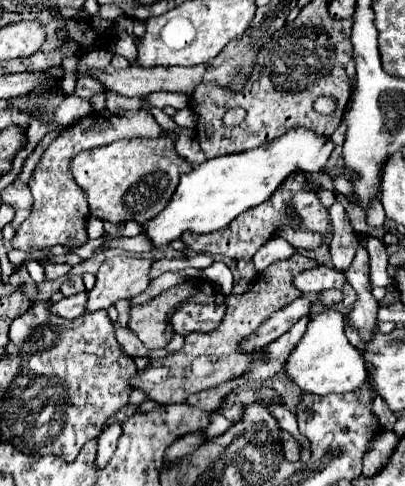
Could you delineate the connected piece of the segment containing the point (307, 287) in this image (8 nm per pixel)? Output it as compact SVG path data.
M324 265L305 271L295 277L295 287L303 293L319 293L323 289L343 289L347 283L345 271Z

